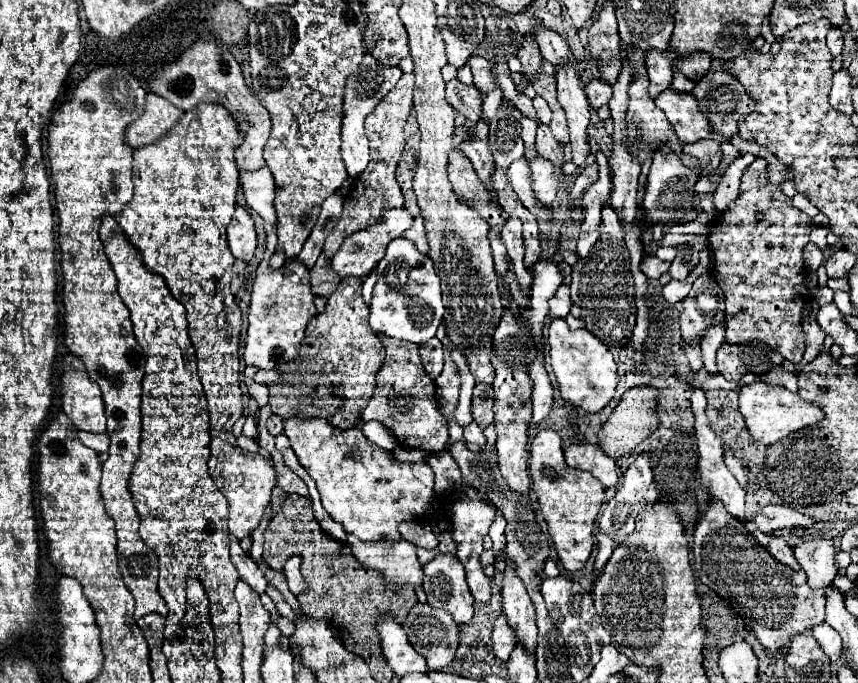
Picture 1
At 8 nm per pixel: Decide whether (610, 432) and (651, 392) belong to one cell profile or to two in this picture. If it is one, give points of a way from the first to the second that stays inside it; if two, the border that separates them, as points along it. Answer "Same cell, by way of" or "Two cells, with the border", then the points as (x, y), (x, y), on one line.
Same cell, by way of (638, 400)

